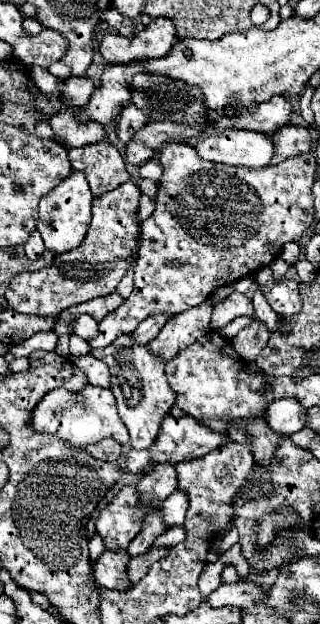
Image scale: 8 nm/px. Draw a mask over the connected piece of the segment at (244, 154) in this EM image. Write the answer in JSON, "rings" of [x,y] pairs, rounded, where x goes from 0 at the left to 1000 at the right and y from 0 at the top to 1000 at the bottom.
{"rings":[[[703,207],[691,213],[653,213],[628,220],[609,236],[622,252],[647,258],[791,271],[834,268],[859,248],[859,229],[847,216],[822,210]]]}

